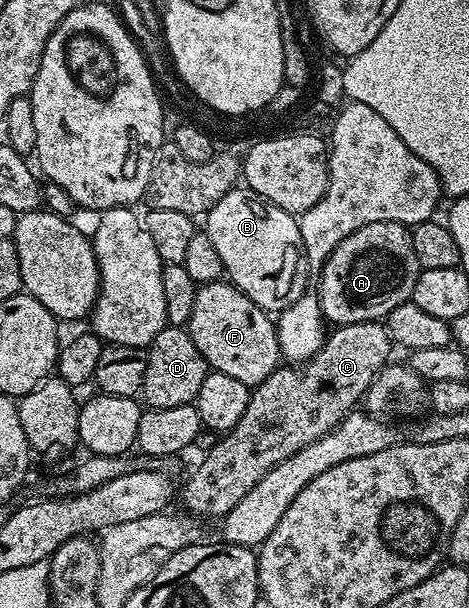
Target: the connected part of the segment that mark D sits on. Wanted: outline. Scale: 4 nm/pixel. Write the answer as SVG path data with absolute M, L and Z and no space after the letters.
M166 327L147 346L147 371L143 375L140 396L145 397L144 404L150 409L194 404L199 387L203 387L203 379L210 372L209 364L203 359L199 347L195 347L188 328Z

